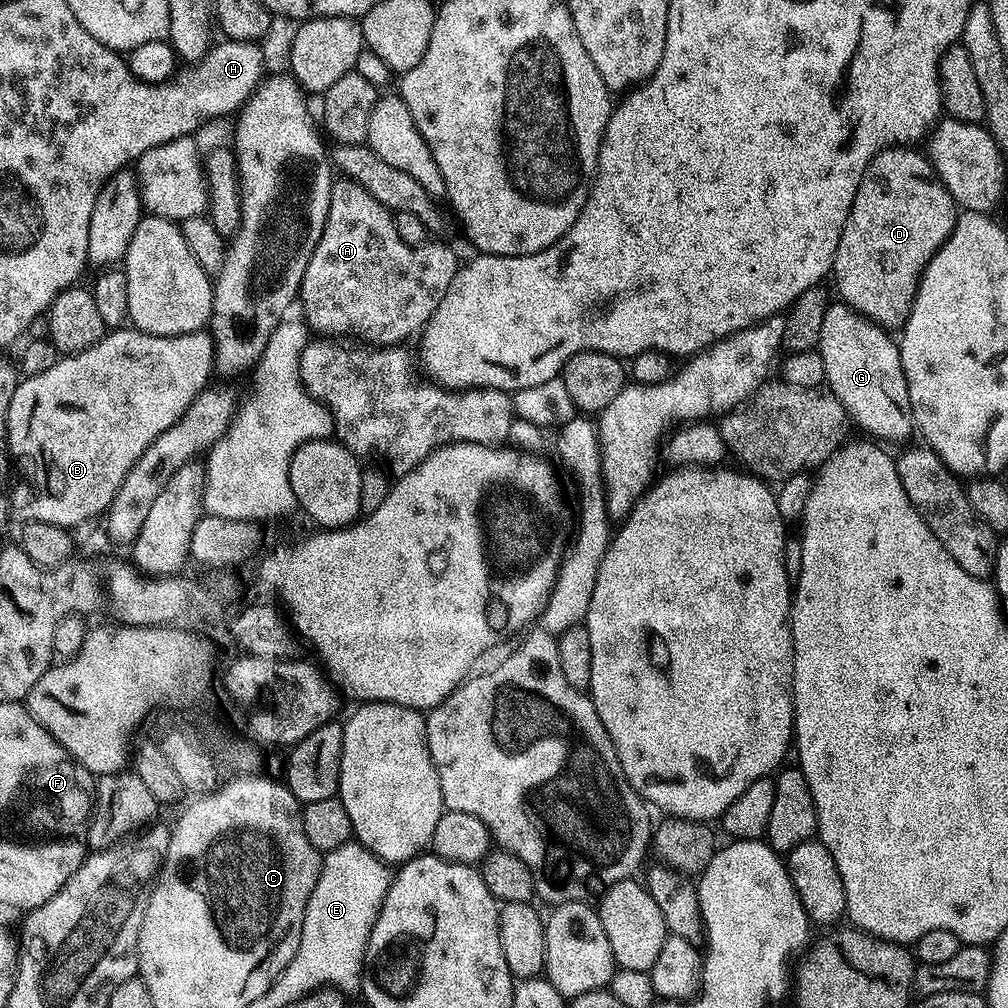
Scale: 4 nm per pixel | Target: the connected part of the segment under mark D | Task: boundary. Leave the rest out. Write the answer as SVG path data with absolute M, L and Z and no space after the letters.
M908 146L882 148L869 162L832 259L830 276L836 279L839 299L885 330L903 329L920 285L920 275L926 270L930 258L934 258L936 251L948 240L958 215L956 201L938 178L927 155L912 150Z

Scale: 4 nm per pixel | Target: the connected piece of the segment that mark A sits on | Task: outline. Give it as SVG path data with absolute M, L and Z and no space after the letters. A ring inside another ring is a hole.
M349 178L333 179L332 189L330 190L330 210L326 214L326 226L322 230L322 238L318 238L318 246L314 246L314 254L306 266L306 274L300 283L298 304L299 307L304 307L304 312L302 311L304 323L308 325L313 333L319 334L324 338L353 336L356 339L353 341L363 342L368 346L403 345L405 343L403 340L410 339L412 335L415 337L423 329L424 325L428 323L429 318L434 314L434 310L438 310L438 302L442 302L442 298L446 298L446 290L450 287L450 282L454 282L454 274L458 267L455 250L447 248L444 244L432 243L425 242L415 248L406 242L402 242L402 238L398 238L398 226L391 208L382 206L382 202L378 202L378 198L374 198L374 194L370 194L370 190L366 190L358 181Z

